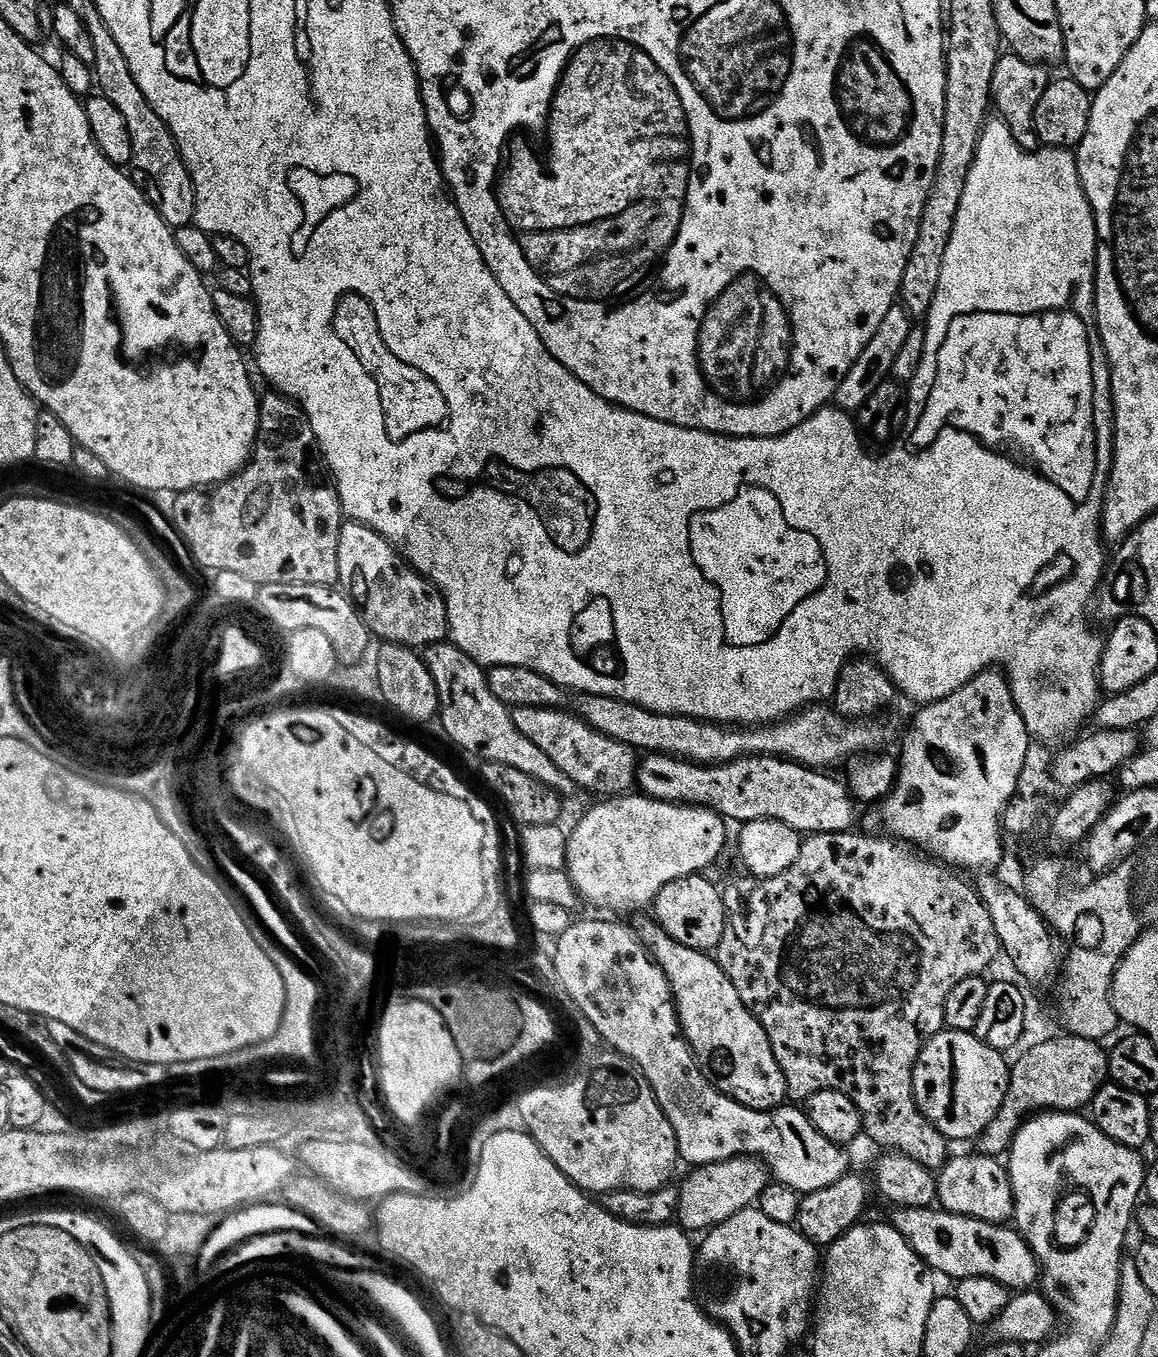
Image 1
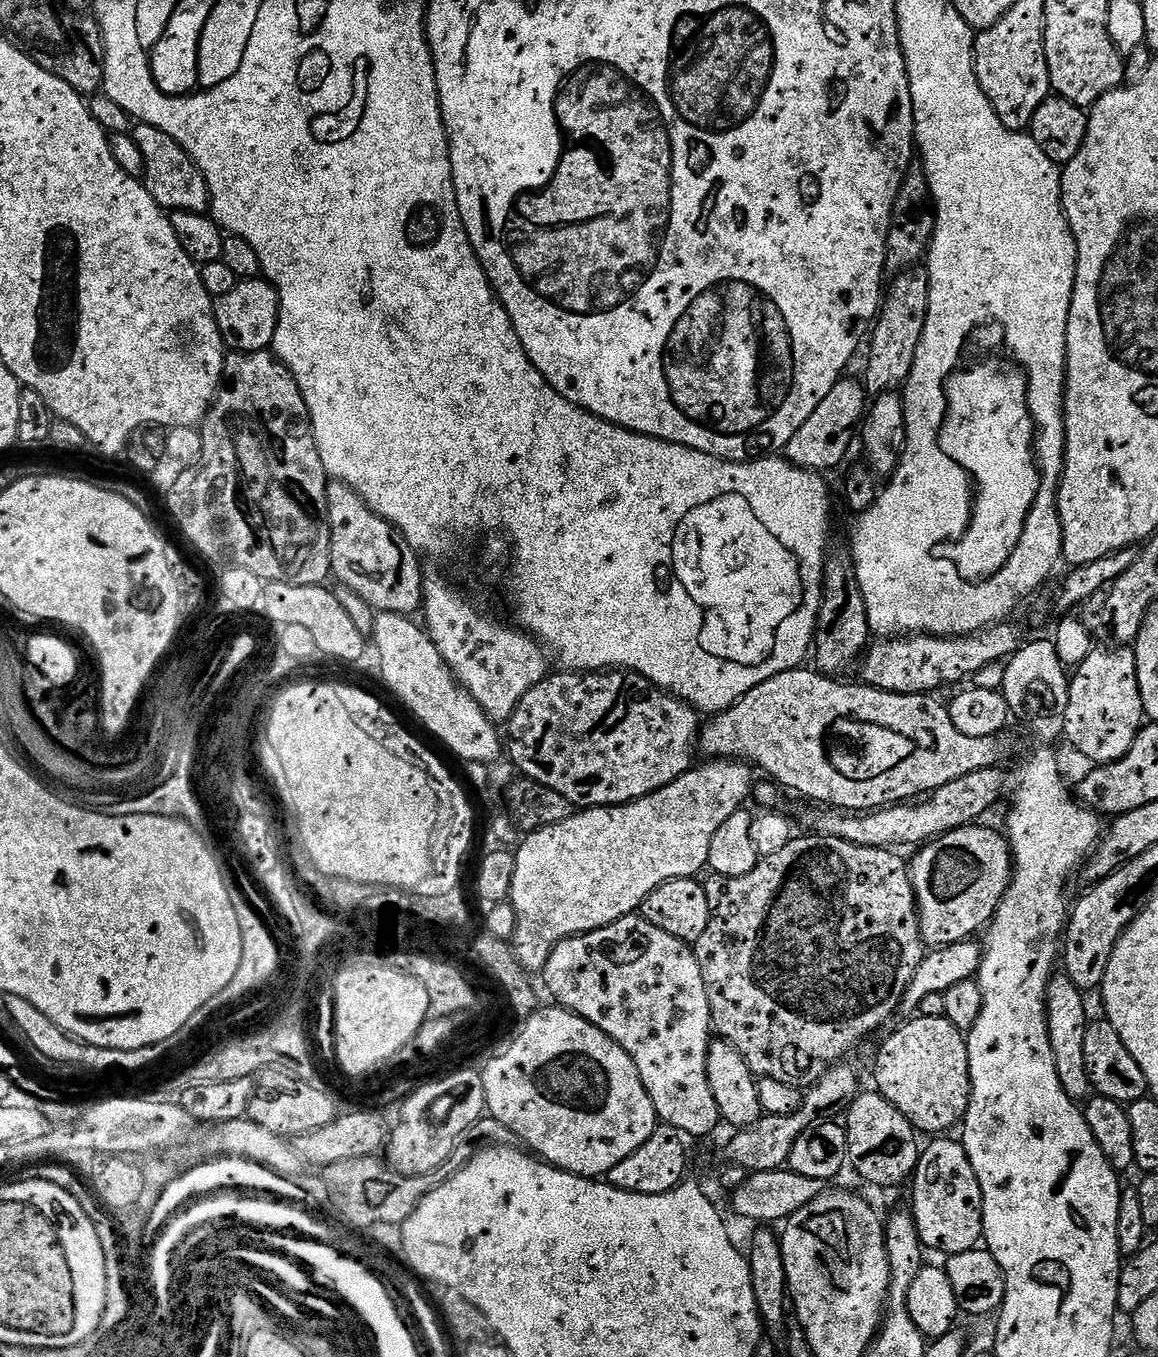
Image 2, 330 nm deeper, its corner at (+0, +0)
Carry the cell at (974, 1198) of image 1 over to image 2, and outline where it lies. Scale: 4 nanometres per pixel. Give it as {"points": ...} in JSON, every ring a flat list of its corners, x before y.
{"points":[[936,1138,932,1145,923,1149,919,1167,922,1169,917,1171,914,1176,916,1180,916,1189,912,1192,912,1205,910,1205,911,1211,914,1213,916,1218,916,1228,920,1232,920,1243,925,1249,933,1248,936,1252,944,1252,945,1257,957,1256,963,1252,968,1252,970,1249,977,1247,981,1243,984,1234,984,1207,982,1206,982,1190,980,1189,980,1183,978,1178,974,1174,974,1166,970,1166,970,1158,966,1154,963,1143,959,1139,956,1140,944,1140,948,1138]]}

